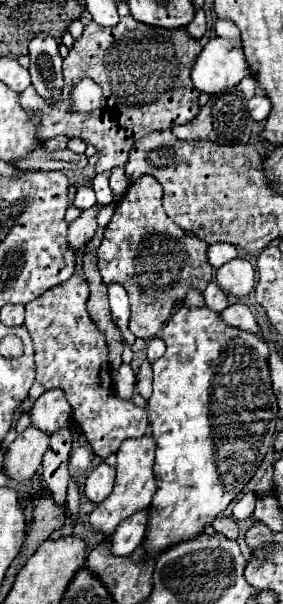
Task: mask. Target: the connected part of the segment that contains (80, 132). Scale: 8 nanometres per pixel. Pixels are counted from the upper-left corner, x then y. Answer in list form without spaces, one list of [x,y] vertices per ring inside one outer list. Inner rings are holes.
[[[125,16],[113,28],[103,28],[95,22],[87,24],[81,40],[75,42],[69,56],[63,60],[65,92],[61,104],[47,106],[29,86],[19,94],[19,104],[27,114],[39,114],[39,140],[49,140],[57,134],[79,136],[97,148],[99,162],[95,172],[109,172],[127,162],[133,142],[153,130],[169,130],[191,122],[199,114],[199,90],[191,82],[191,66],[199,56],[201,44],[193,40],[185,28],[163,30],[135,22]],[[79,78],[99,82],[103,90],[103,106],[95,114],[75,114],[71,110],[71,86]]]

